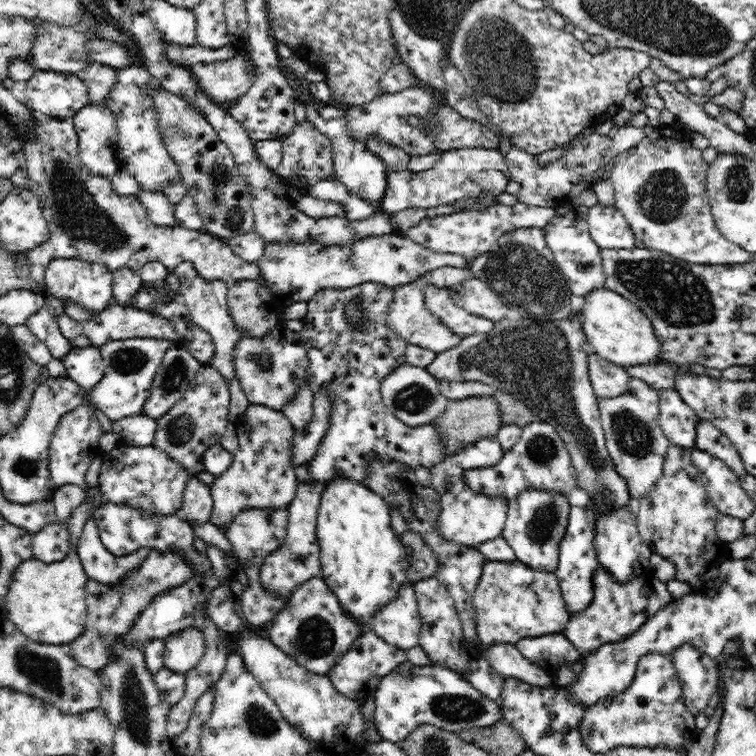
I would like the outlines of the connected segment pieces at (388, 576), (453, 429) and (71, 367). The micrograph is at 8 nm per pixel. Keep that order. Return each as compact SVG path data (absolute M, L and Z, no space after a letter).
M335 477L326 484L320 498L317 516L317 536L320 545L321 578L330 587L343 610L359 624L368 620L386 604L390 604L402 586L413 586L408 579L408 566L411 562L410 548L407 540L399 538L392 529L390 506L375 492L368 489L364 482L346 477Z
M470 396L463 400L447 401L445 405L446 412L432 423L441 434L445 457L460 452L462 448L466 448L482 438L494 438L503 424L498 402L493 396Z
M70 347L70 350L61 358L67 377L78 383L87 391L102 378L105 366L99 348Z

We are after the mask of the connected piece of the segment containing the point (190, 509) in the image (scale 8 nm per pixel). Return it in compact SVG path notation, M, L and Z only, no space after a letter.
M190 478L183 492L180 516L188 522L208 522L213 509L213 500L208 485L198 478Z

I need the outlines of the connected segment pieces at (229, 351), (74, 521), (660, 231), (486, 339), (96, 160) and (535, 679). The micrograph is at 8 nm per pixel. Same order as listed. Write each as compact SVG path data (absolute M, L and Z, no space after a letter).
M183 260L176 268L174 273L180 279L180 295L179 300L188 307L190 311L190 320L198 325L203 331L210 333L214 345L214 356L210 360L210 365L214 367L223 377L229 386L231 400L229 405L229 415L236 419L242 416L251 403L247 400L246 393L241 387L240 381L236 376L234 368L234 348L240 338L244 337L244 333L236 327L234 319L232 319L227 305L227 288L228 284L223 280L204 280L194 268L193 262Z
M82 501L67 520L70 534L69 556L61 561L46 564L32 558L24 560L12 576L8 594L4 596L3 616L26 634L34 642L58 644L66 648L84 632L86 622L86 584L89 581L78 557L78 542L82 531L91 516L92 503Z
M676 127L669 129L657 129L654 133L648 134L648 136L646 136L644 140L641 140L636 146L634 146L634 148L630 148L630 150L626 150L618 154L618 156L615 158L615 163L611 164L610 177L614 186L614 208L616 208L628 221L628 224L631 226L635 237L638 238L638 240L642 240L642 242L644 242L646 249L659 250L660 252L675 256L676 258L685 260L686 262L690 262L692 264L729 265L752 262L752 253L742 249L742 247L734 244L733 242L730 242L728 239L725 239L724 235L716 226L711 212L709 199L706 194L707 170L709 164L704 161L701 150L692 146L690 140L684 140L684 138L676 136L675 133Z
M517 310L522 318L510 320L506 317L496 321L493 329L487 333L465 336L461 341L444 352L439 352L434 360L425 368L437 381L450 382L480 381L496 387L497 390L511 394L537 415L539 421L546 422L555 428L562 441L566 444L571 456L571 464L578 472L579 487L589 496L586 509L597 515L597 510L604 507L629 507L632 499L629 495L626 480L614 471L614 463L606 449L606 438L600 419L599 397L594 392L589 379L588 354L582 349L587 343L583 329L576 328L570 318L562 320L543 320L540 316Z
M88 103L72 116L78 137L78 152L82 164L96 176L111 177L121 169L117 159L116 117L114 113L102 103Z
M514 644L492 645L482 651L482 657L505 678L513 677L532 687L544 688L553 684L553 674L524 658Z

